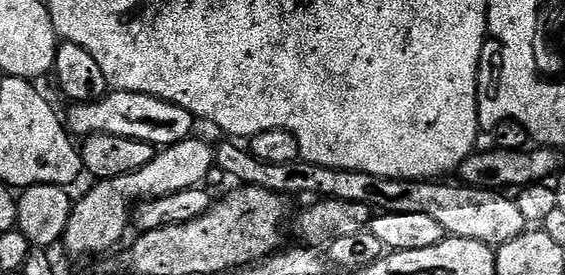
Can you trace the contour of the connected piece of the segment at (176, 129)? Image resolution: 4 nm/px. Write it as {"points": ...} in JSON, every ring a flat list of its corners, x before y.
{"points":[[109,91,95,101,73,103,68,108,69,114,66,115,63,125,77,139,102,133,119,135,123,139,139,139,154,147,168,147,180,141,190,140,192,133,189,132,192,131,193,125,195,126,195,119,183,107,142,93]]}

